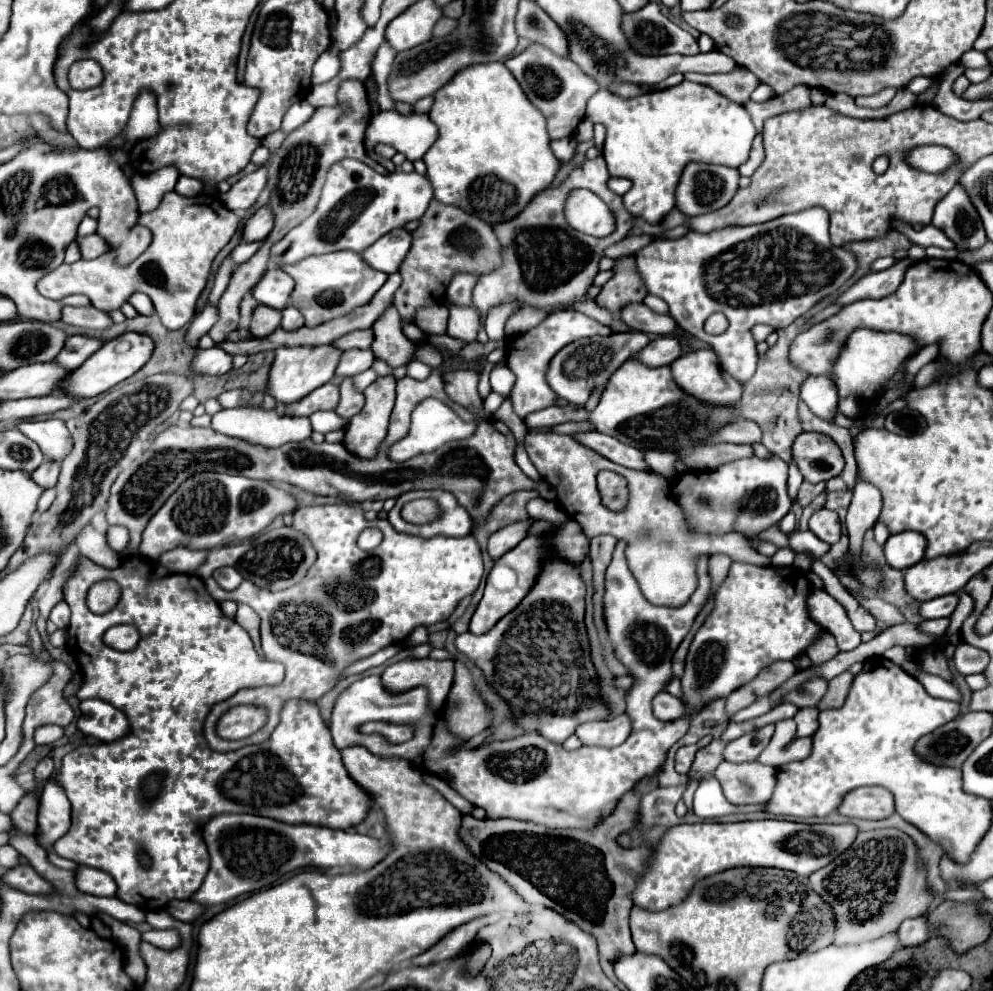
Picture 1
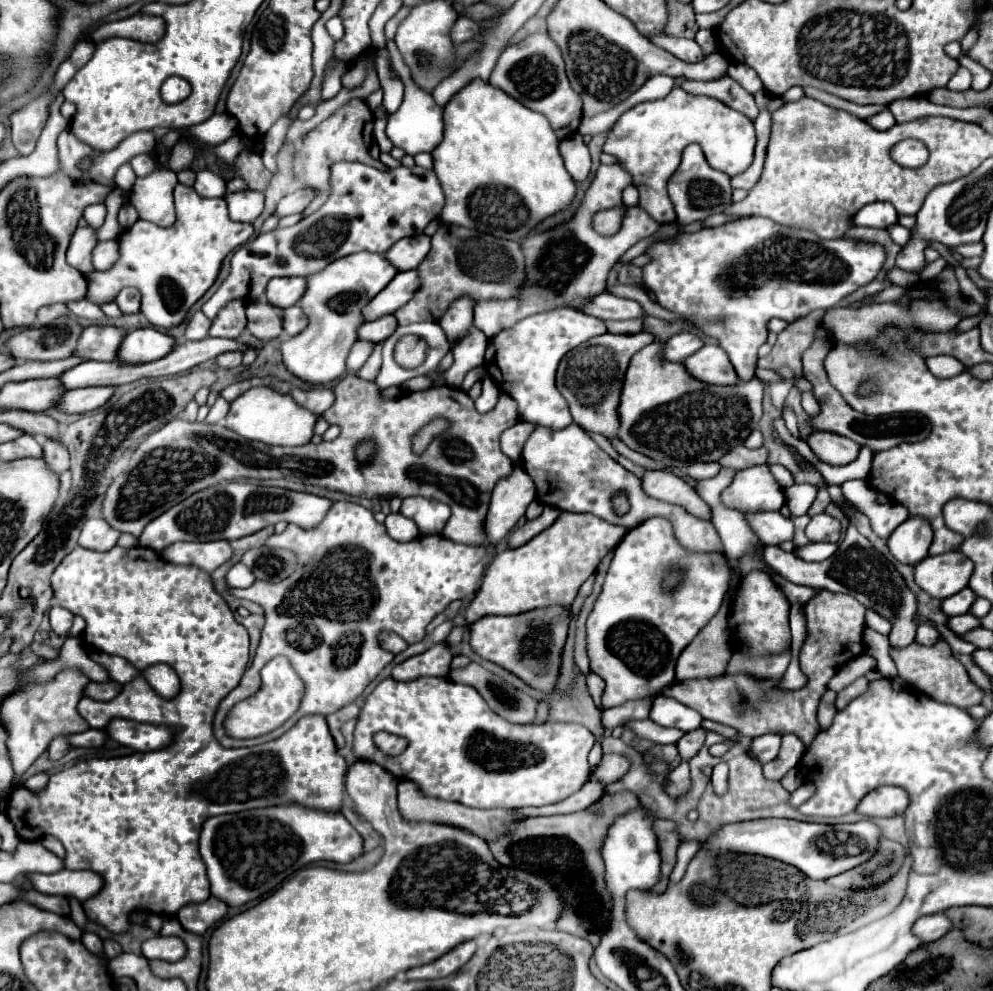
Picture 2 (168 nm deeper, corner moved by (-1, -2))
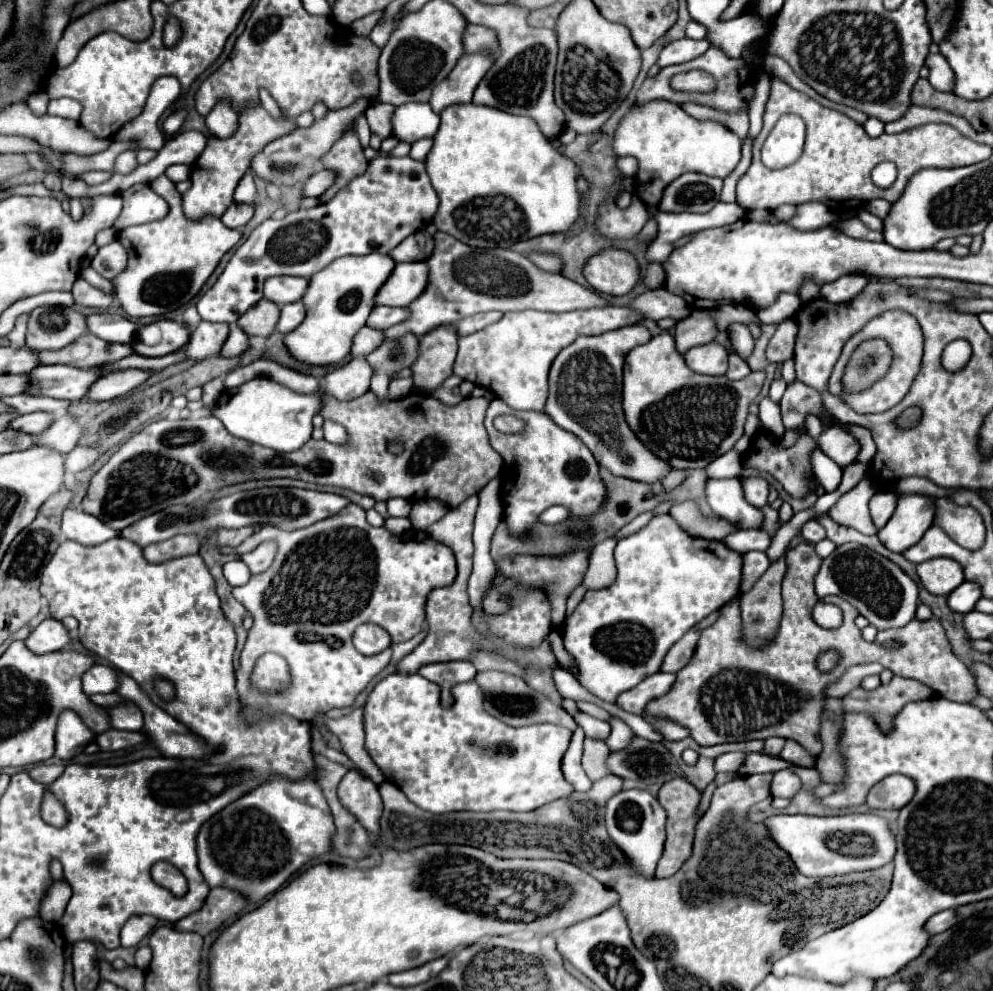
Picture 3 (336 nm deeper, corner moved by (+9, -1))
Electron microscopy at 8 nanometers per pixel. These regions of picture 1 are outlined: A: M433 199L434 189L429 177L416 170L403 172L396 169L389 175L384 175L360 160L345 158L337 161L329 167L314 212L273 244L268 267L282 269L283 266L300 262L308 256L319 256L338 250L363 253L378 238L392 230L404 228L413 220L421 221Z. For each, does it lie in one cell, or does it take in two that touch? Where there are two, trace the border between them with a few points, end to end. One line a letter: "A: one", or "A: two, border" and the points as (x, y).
A: one

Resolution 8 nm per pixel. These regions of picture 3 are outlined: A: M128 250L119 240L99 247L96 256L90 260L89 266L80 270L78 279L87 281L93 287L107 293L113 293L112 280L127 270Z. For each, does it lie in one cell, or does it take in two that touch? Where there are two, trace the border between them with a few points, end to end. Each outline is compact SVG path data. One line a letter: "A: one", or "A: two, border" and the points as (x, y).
A: two, border (88, 266), (91, 266), (111, 282)

